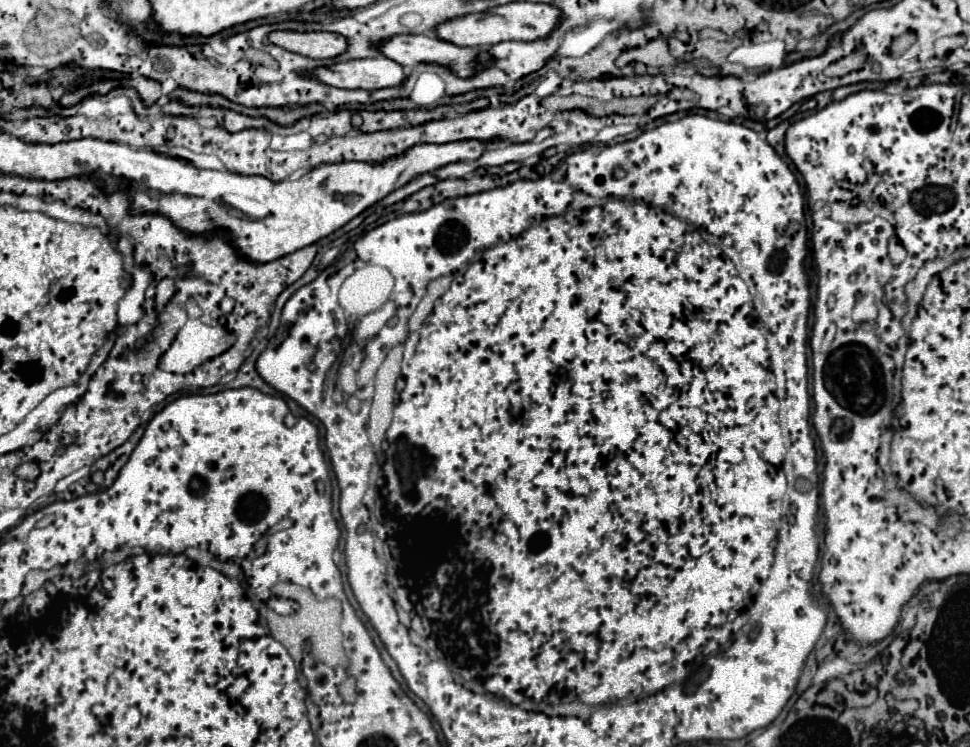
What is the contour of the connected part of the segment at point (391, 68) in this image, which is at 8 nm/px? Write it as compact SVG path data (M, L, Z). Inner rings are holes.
M387 57L341 61L329 67L307 71L307 75L331 87L367 89L367 91L381 89L381 87L395 87L401 85L405 79L403 67Z

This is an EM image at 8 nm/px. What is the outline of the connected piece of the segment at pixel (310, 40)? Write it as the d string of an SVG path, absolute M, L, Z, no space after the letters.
M271 31L269 41L287 51L311 57L311 59L331 59L345 51L345 37L337 33L321 33L321 31Z

